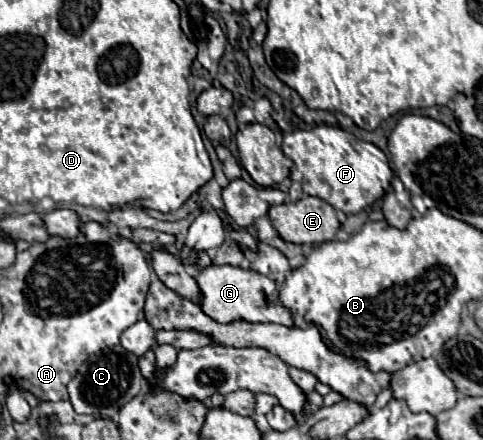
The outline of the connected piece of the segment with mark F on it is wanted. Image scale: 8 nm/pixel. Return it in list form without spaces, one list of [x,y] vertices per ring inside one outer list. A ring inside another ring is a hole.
[[[314,125],[309,130],[293,130],[283,134],[281,150],[295,162],[303,174],[303,190],[309,196],[323,198],[335,210],[357,214],[383,196],[391,184],[391,168],[383,150],[375,144],[355,138],[339,126]]]

